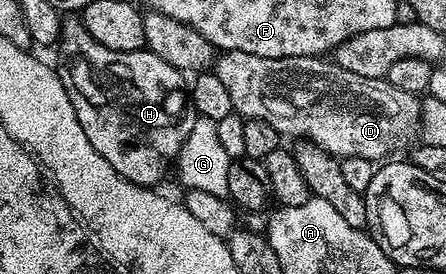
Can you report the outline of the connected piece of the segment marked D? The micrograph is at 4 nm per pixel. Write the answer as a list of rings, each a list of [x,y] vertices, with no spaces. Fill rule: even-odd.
[[[228,50],[217,55],[216,61],[212,67],[213,73],[220,76],[220,81],[226,85],[229,94],[232,95],[232,104],[234,105],[234,113],[242,115],[243,118],[255,118],[256,120],[264,120],[268,124],[272,124],[272,128],[276,128],[276,132],[280,136],[291,134],[294,140],[309,140],[315,142],[320,148],[324,148],[335,158],[341,160],[348,156],[364,156],[364,160],[372,160],[375,164],[381,163],[383,160],[389,159],[397,150],[405,151],[411,145],[410,141],[414,137],[419,137],[420,127],[422,124],[422,102],[419,95],[412,92],[403,92],[400,88],[392,88],[392,84],[385,78],[369,78],[368,76],[356,76],[356,72],[348,72],[344,68],[340,68],[332,60],[327,60],[322,56],[309,58],[308,56],[292,56],[291,58],[265,58],[264,56],[252,56],[252,52],[240,52],[239,50]]]

